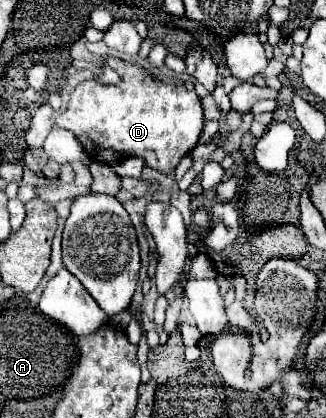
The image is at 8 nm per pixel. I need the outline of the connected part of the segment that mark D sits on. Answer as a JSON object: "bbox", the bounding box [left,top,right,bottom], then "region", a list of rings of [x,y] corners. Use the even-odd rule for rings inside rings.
{"bbox":[56,60,204,172],"region":[[[118,60],[118,74],[120,74],[120,84],[98,84],[96,80],[82,82],[74,88],[70,94],[66,110],[56,118],[56,124],[64,130],[70,130],[80,144],[84,146],[90,156],[94,156],[96,162],[102,164],[114,164],[120,162],[122,158],[128,156],[140,156],[144,158],[146,166],[160,170],[160,172],[174,172],[178,166],[180,158],[186,156],[192,146],[196,146],[202,126],[204,126],[204,116],[202,116],[202,104],[200,98],[194,90],[186,90],[182,84],[164,84],[160,82],[154,74],[150,74],[144,66],[138,62],[124,62]]]}

